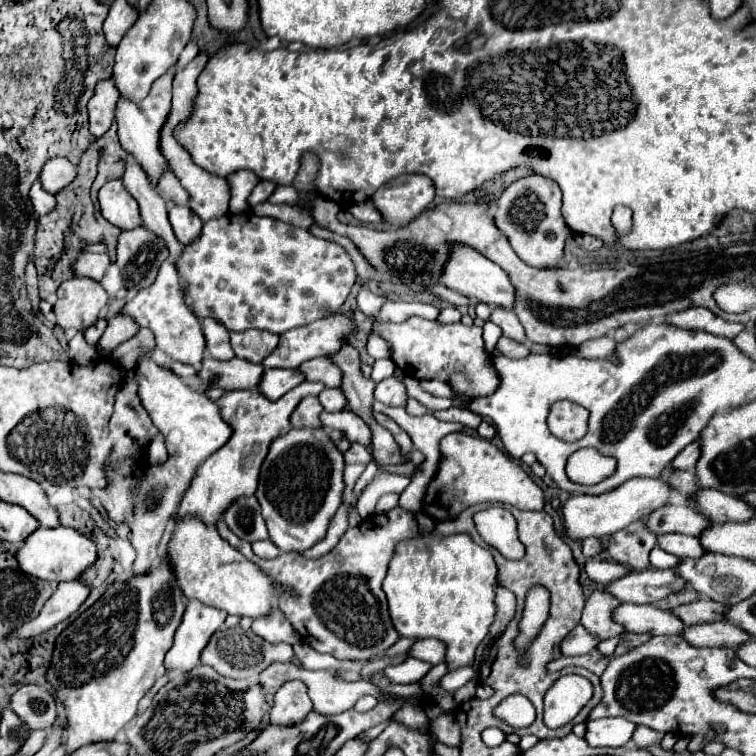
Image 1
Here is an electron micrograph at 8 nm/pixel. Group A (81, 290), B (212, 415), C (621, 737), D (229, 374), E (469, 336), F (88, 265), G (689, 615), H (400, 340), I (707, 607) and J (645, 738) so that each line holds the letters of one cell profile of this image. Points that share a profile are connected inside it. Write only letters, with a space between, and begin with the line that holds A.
A
B
C
D
E H
F
G I
J

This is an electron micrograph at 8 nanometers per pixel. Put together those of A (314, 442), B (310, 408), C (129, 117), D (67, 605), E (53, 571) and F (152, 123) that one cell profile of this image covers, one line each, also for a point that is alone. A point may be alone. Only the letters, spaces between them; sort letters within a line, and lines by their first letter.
A
B
C F
D
E

